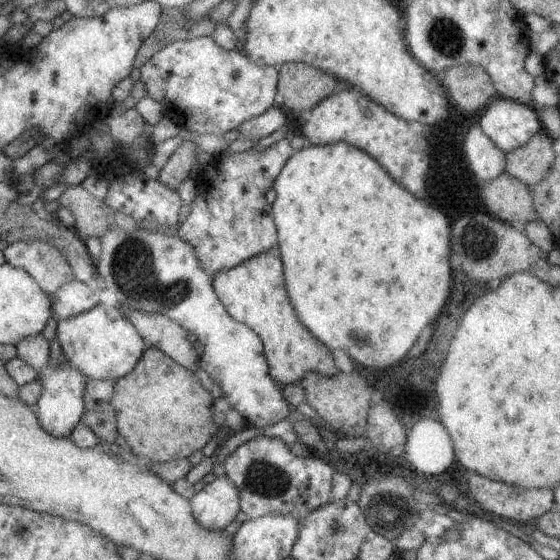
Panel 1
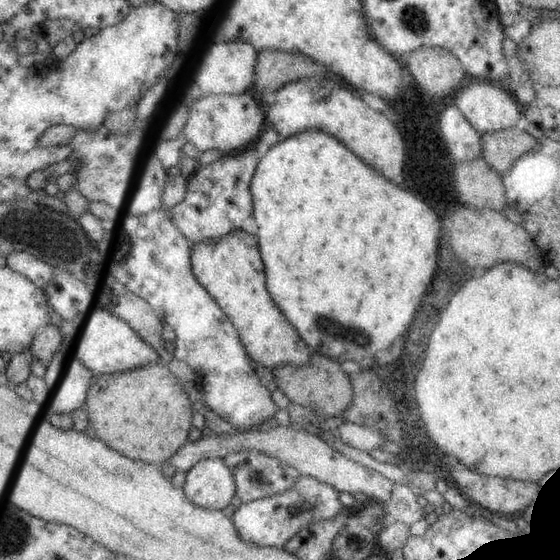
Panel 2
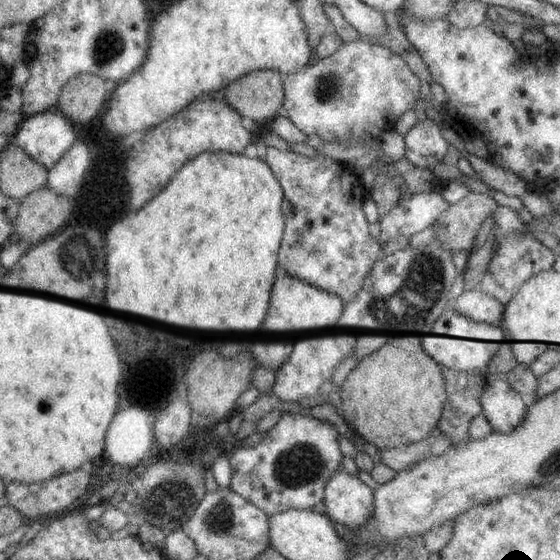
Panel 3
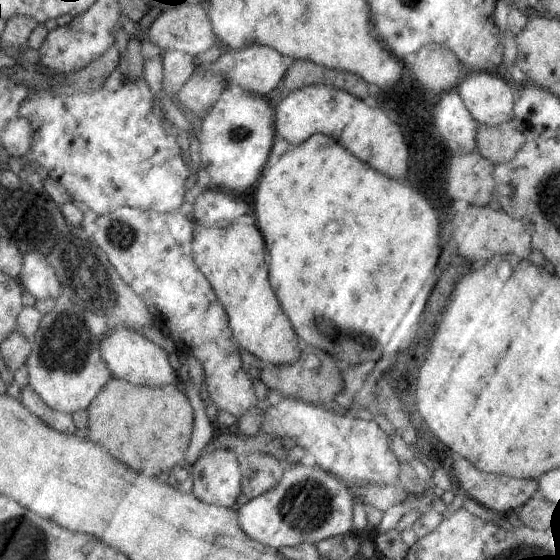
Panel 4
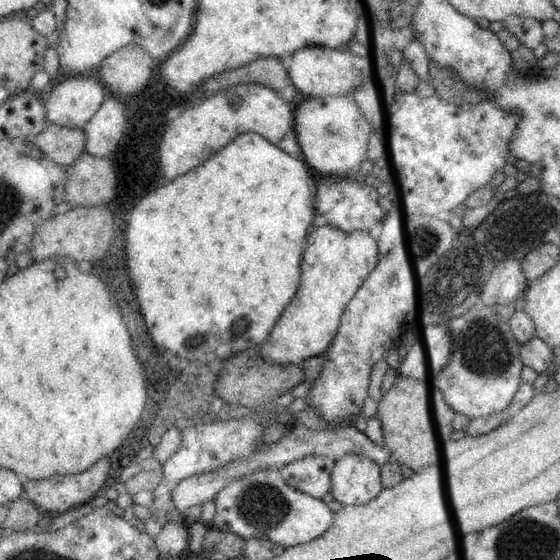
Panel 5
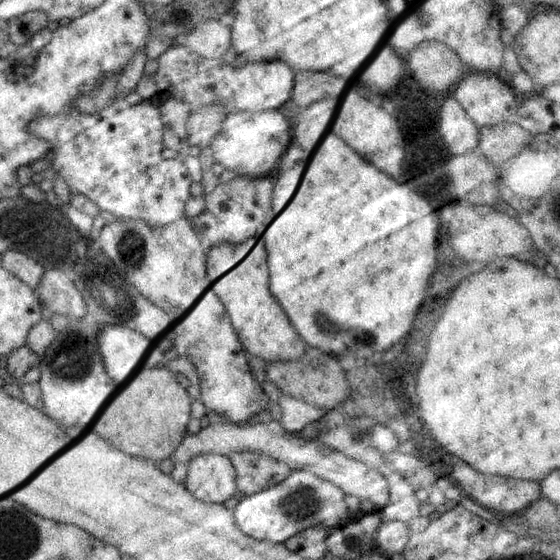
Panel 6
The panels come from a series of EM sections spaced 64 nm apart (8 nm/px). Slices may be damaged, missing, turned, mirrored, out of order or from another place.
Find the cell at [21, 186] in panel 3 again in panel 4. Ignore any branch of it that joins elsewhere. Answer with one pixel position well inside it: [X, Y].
[499, 144]

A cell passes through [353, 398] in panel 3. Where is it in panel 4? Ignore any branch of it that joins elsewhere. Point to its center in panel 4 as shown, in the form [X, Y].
[148, 429]

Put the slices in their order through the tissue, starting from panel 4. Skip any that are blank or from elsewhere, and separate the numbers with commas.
4, 5, 6, 2, 1, 3

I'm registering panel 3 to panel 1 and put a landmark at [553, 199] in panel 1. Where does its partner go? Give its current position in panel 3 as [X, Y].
[4, 211]

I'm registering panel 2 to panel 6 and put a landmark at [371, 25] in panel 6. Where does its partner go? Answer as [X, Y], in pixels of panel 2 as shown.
[335, 4]

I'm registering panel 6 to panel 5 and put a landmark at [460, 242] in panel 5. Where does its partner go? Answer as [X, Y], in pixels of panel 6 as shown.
[93, 246]

